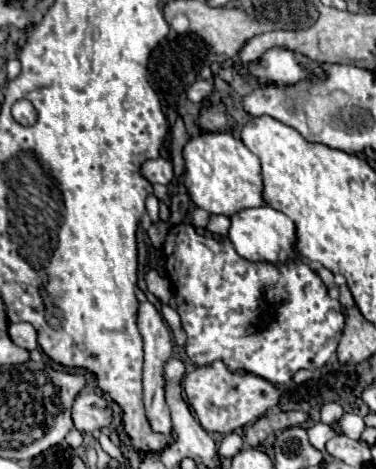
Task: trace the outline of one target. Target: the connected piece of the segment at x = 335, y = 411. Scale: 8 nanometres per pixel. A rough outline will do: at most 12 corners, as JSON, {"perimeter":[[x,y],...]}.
{"perimeter":[[328,403],[320,411],[322,423],[338,421],[344,415],[338,403]]}

